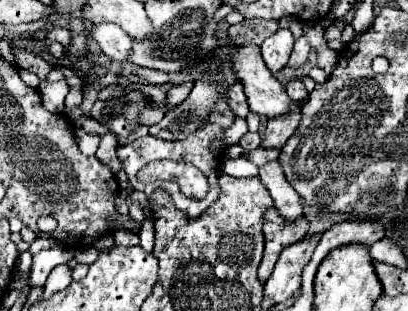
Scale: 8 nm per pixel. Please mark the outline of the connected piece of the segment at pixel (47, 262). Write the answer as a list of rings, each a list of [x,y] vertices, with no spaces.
[[[53,246],[49,250],[41,250],[39,254],[35,254],[33,258],[33,266],[31,266],[31,278],[29,278],[29,286],[45,286],[45,280],[49,276],[49,272],[59,266],[59,264],[67,264],[73,258],[73,252],[67,250],[65,246]]]

